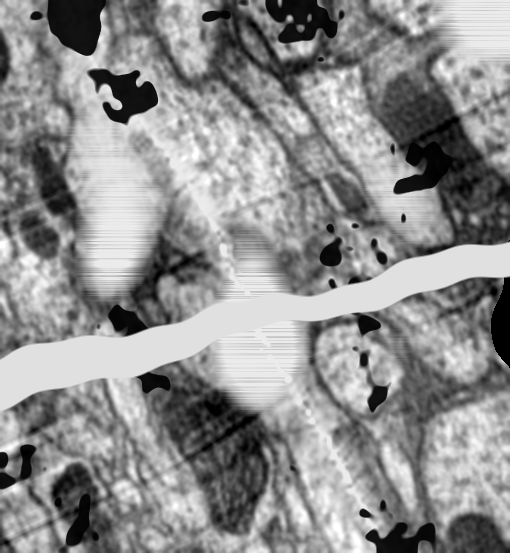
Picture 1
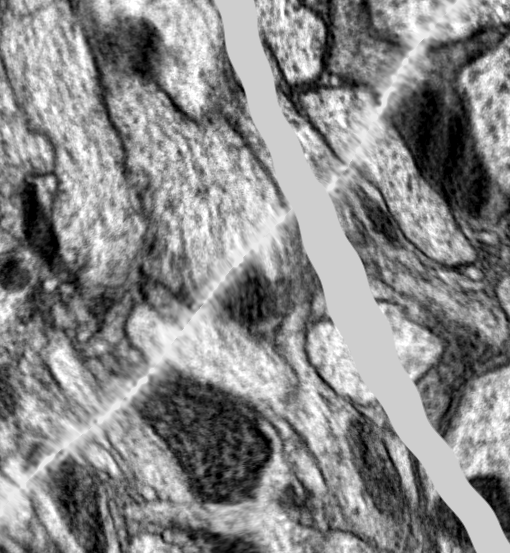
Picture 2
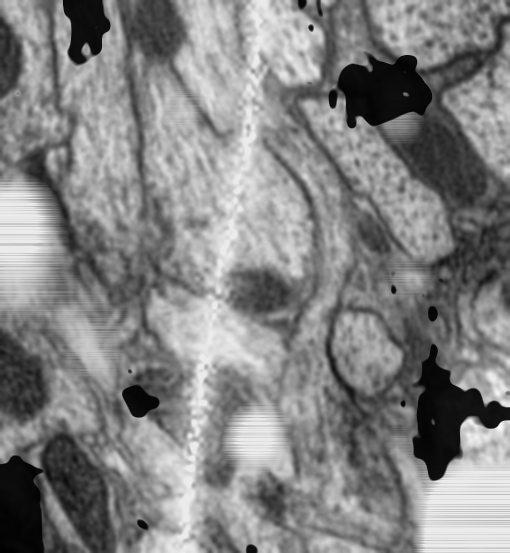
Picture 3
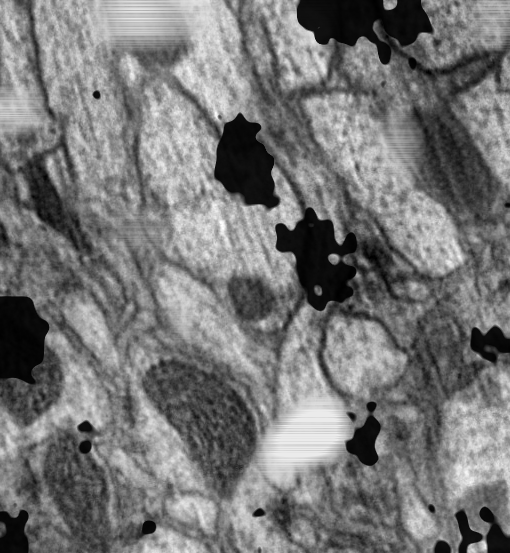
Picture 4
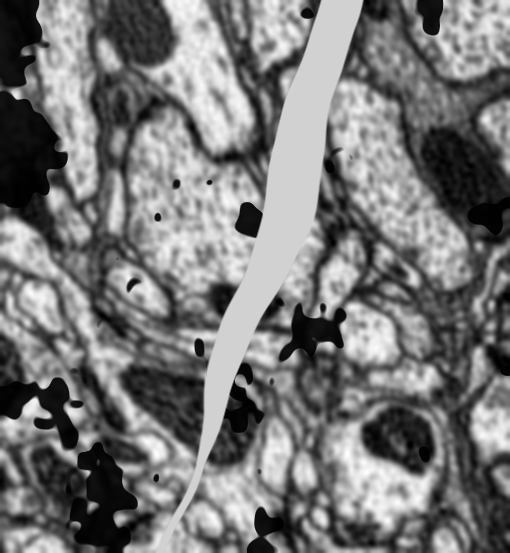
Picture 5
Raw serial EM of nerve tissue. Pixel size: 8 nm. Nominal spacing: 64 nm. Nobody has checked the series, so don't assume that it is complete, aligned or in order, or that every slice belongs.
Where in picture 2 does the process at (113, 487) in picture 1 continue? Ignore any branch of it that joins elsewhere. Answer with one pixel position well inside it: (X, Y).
(100, 459)

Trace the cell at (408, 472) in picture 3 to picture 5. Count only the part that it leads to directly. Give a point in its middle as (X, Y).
(445, 544)

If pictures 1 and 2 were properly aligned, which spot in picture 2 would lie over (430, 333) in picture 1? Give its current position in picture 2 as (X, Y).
(461, 310)

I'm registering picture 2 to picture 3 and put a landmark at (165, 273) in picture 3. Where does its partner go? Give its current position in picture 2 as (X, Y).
(148, 272)

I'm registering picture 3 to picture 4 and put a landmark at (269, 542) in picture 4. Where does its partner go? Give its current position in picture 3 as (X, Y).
(262, 529)

